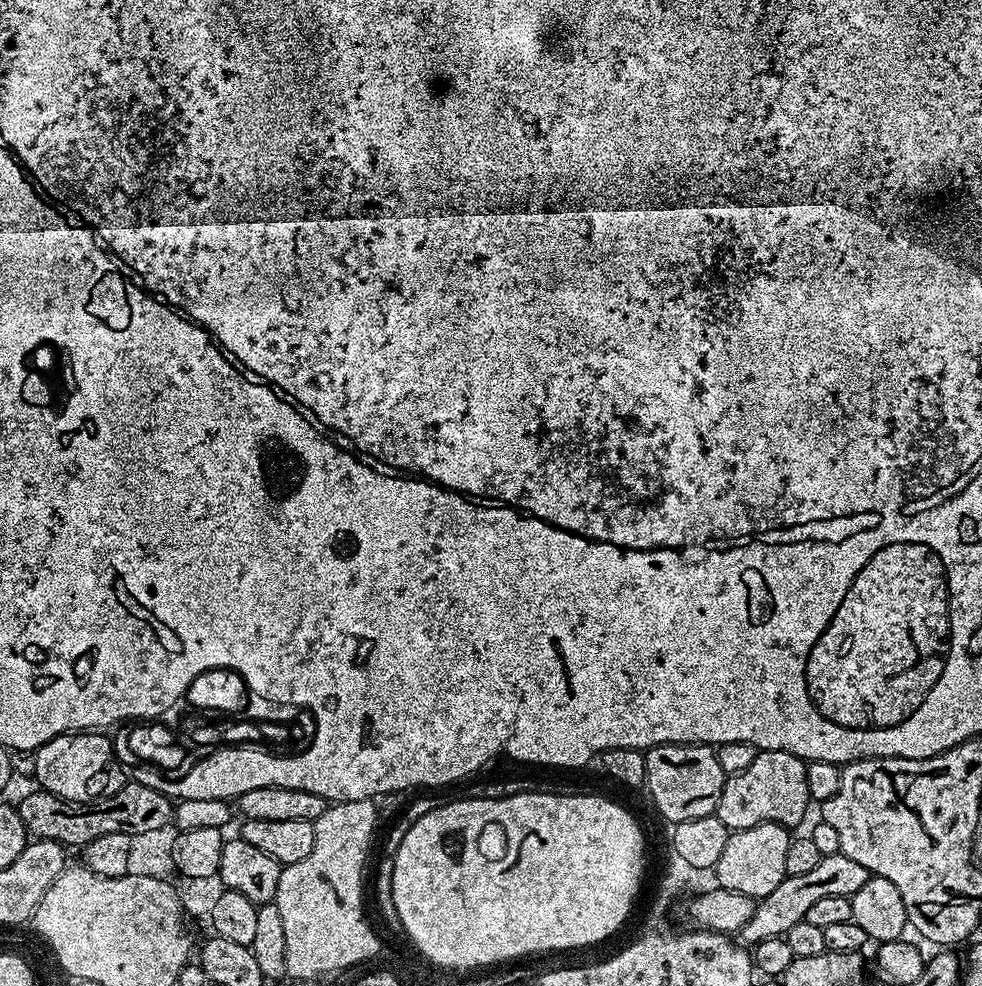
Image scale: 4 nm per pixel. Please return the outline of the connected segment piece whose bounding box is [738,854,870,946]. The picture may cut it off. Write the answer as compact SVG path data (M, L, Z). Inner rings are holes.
M839 854L824 856L815 870L810 870L807 874L785 876L783 882L774 886L774 890L770 890L770 894L759 897L754 916L746 922L746 926L742 926L738 934L739 939L745 945L755 946L771 936L787 937L790 926L804 919L810 906L815 906L819 900L827 897L842 895L851 898L858 894L858 890L862 890L862 886L866 886L869 875L866 866L854 862L854 858L846 858Z

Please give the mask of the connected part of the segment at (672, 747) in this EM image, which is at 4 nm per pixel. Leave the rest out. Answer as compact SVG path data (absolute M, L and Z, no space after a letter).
M659 744L644 752L644 761L646 792L652 795L653 806L668 819L669 825L715 816L726 779L722 766L718 766L715 747L707 744Z

